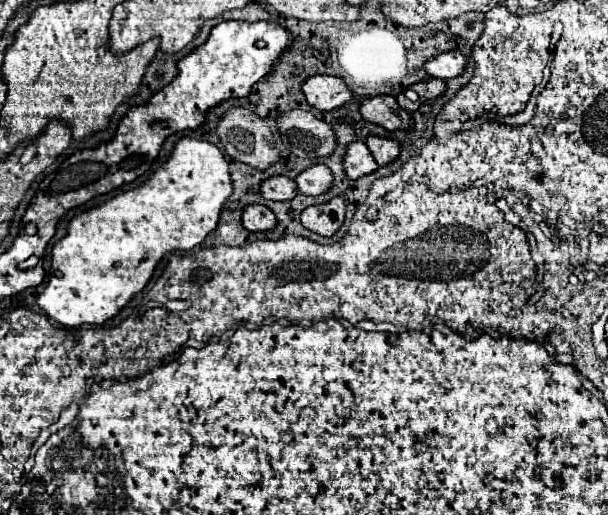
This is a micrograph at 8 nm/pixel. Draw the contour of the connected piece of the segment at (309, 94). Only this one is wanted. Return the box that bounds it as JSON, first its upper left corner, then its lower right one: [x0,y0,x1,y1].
[302,75,352,111]

